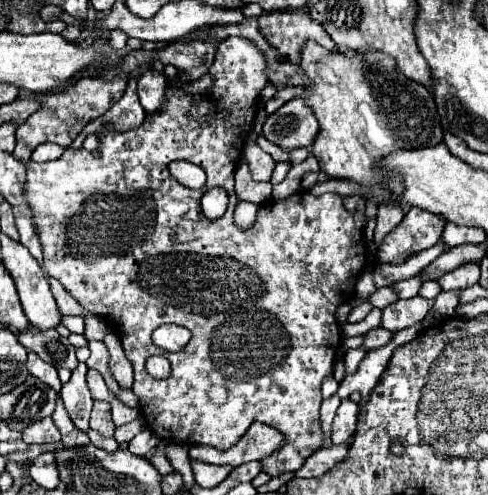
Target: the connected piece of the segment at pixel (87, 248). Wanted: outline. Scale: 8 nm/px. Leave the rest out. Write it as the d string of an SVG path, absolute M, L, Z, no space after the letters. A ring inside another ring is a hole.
M245 38L223 40L223 42L217 44L217 52L215 52L213 64L211 64L207 74L211 74L211 78L213 78L213 98L211 98L211 92L191 94L191 92L183 90L183 86L189 84L191 78L183 72L177 72L175 80L167 82L167 90L165 90L167 96L165 96L163 108L159 112L147 114L145 122L139 128L133 128L133 130L127 130L127 132L117 132L111 124L107 124L97 132L97 138L99 138L97 154L93 154L89 150L83 150L83 148L79 148L79 150L67 148L63 152L63 158L59 158L55 162L45 162L45 164L31 162L29 168L27 168L25 198L27 198L27 202L33 210L33 220L35 220L41 244L43 244L45 274L49 278L57 278L61 282L61 286L83 308L87 308L95 316L101 316L101 318L109 320L119 330L119 338L123 340L125 356L133 364L133 370L135 370L133 392L139 396L141 414L143 414L145 424L149 426L149 430L153 430L153 434L161 440L179 440L179 442L191 442L191 444L213 446L213 448L219 448L219 450L229 450L231 446L235 446L241 440L241 436L249 430L249 426L253 422L263 422L263 424L279 430L285 436L283 446L279 450L275 450L271 456L261 460L263 472L267 472L269 476L281 476L285 472L297 472L303 466L303 462L307 460L307 456L323 446L325 436L323 436L321 422L319 422L319 406L321 406L321 400L323 400L321 398L321 382L323 382L325 376L329 376L333 372L337 344L339 344L339 338L341 338L341 328L335 320L335 310L341 302L346 300L346 297L355 298L356 295L353 294L355 282L357 282L359 272L365 266L363 228L367 224L367 218L365 218L363 212L349 212L343 206L343 198L339 194L313 196L305 190L299 190L285 200L273 200L273 198L265 200L259 206L257 218L255 218L251 228L241 230L239 226L235 226L233 212L235 212L235 206L237 206L239 198L233 190L233 174L235 174L235 168L241 160L241 148L245 146L247 134L251 132L251 124L253 124L253 118L255 118L255 102L257 102L261 90L267 86L267 76L263 74L263 54L259 54L259 48L255 48L255 44L247 42ZM175 160L185 160L185 162L193 162L193 164L201 166L207 174L207 184L199 190L191 190L191 188L185 188L183 184L179 184L169 174L169 162L175 162ZM209 186L223 186L229 194L229 208L217 220L209 220L201 212L201 196L205 194L205 190ZM163 324L185 326L187 330L193 332L193 338L189 340L189 344L183 350L165 352L159 346L155 346L153 340L151 340L153 330L163 326ZM153 354L165 356L171 364L171 374L165 380L157 380L145 370L145 360Z

